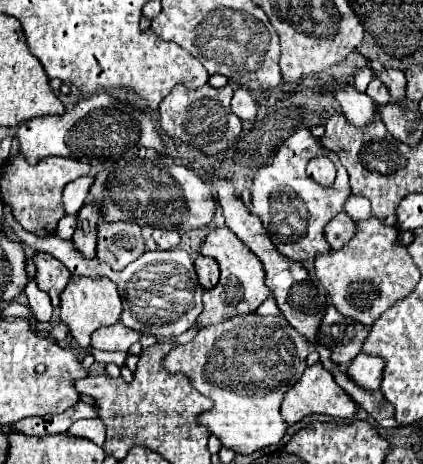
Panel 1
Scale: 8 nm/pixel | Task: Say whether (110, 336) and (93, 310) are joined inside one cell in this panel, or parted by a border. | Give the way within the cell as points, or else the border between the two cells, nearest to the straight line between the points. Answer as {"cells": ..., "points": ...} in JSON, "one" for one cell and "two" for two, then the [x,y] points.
{"cells":"two","points":[[120,321],[117,324],[101,327],[99,330],[96,330],[91,335],[91,345],[97,351],[127,352]]}

